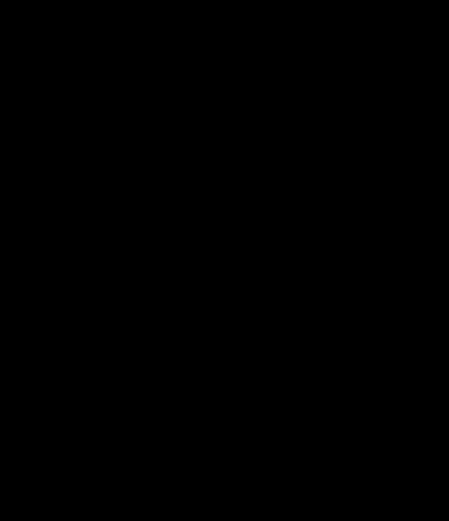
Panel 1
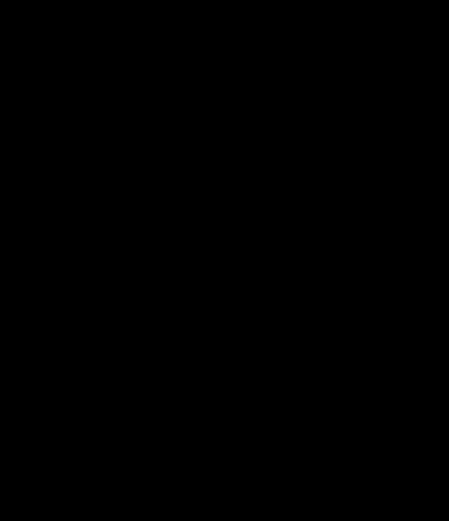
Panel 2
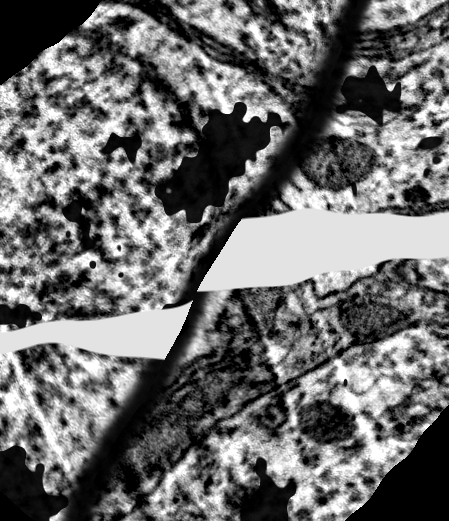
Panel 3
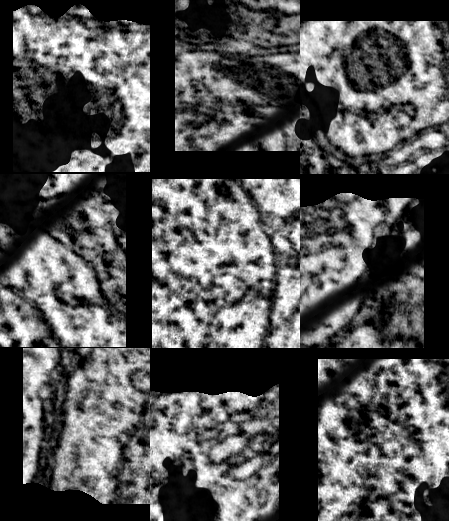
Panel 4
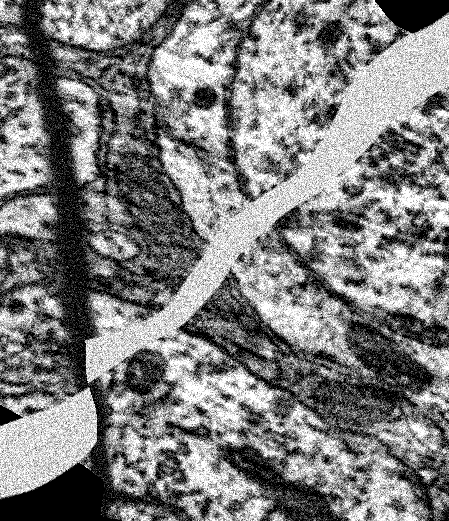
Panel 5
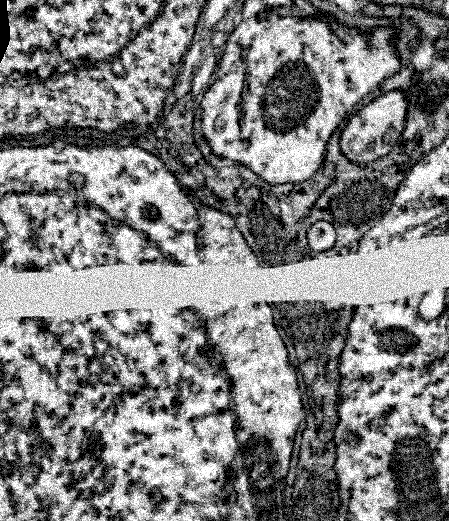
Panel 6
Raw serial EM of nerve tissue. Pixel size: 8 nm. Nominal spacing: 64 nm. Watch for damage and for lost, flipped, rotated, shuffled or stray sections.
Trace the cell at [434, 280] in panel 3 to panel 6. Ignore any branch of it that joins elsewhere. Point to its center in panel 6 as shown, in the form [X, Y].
[372, 134]

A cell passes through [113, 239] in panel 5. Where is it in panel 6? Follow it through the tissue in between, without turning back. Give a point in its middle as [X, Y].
[327, 233]

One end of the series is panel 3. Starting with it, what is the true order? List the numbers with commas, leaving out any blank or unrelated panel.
3, 5, 6, 4

